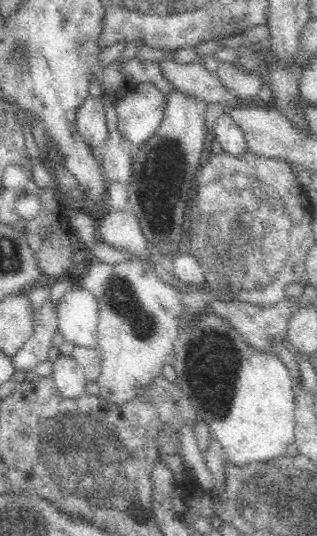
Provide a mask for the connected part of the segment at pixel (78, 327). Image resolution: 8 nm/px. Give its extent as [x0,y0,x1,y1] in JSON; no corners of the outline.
[57,287,99,348]

